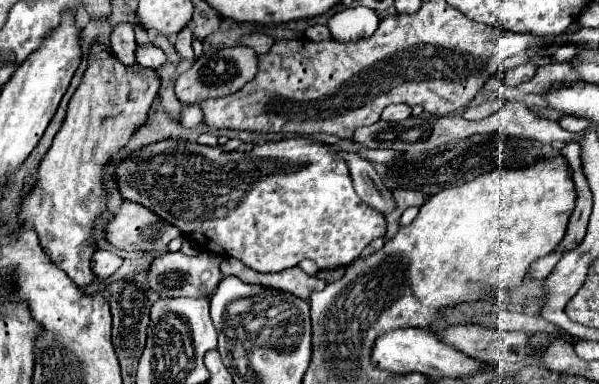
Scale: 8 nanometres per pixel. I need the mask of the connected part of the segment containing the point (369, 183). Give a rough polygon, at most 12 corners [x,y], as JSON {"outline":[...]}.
{"outline":[[354,152],[348,162],[354,190],[378,212],[394,210],[392,192],[372,162]]}

